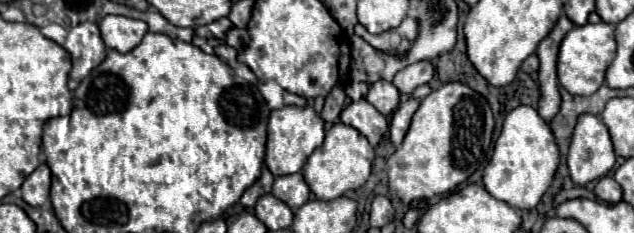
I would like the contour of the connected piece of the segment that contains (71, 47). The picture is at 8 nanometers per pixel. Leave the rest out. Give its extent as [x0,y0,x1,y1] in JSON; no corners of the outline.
[63,22,107,82]

